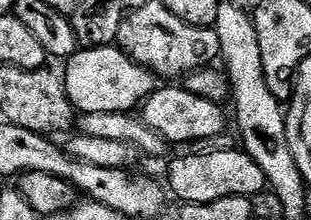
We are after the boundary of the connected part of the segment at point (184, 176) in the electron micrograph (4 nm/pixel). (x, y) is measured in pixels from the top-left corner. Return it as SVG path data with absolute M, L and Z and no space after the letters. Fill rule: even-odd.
M235 149L235 151L206 151L203 155L182 155L179 159L174 159L170 163L170 183L169 190L182 203L207 203L216 201L220 197L236 197L237 195L255 196L267 190L264 169L252 161L245 151Z

